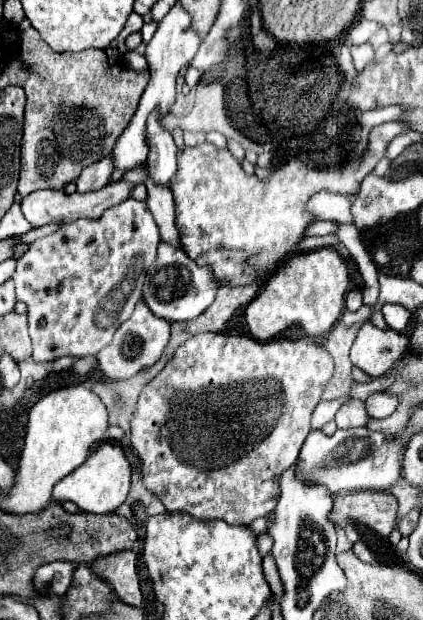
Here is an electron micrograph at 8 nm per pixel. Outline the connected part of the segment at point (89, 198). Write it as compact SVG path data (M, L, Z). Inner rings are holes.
M121 179L121 181L115 181L115 183L109 183L105 185L103 189L99 191L91 191L91 193L73 193L73 195L67 195L65 191L59 191L59 189L43 189L43 191L35 191L31 195L27 195L23 201L21 201L21 211L25 215L25 219L33 225L33 227L41 227L41 225L47 225L47 223L71 223L71 221L77 221L81 217L91 217L91 219L97 219L103 215L103 211L119 205L121 201L129 199L131 197L131 191L135 189L133 183Z

